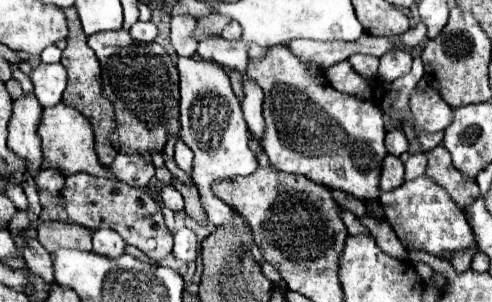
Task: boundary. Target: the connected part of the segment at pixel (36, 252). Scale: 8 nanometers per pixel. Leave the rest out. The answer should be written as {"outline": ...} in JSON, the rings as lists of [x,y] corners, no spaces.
{"outline":[[[24,234],[24,238],[28,240],[28,246],[22,250],[22,256],[28,264],[26,268],[32,274],[46,280],[46,284],[54,284],[54,268],[52,268],[52,258],[50,258],[48,250],[44,250],[36,238],[30,238],[26,234]]]}

